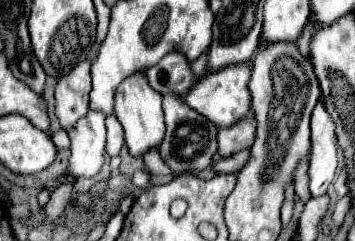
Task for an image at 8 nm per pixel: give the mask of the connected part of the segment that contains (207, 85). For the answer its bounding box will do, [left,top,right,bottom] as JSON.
[185,63,251,127]

